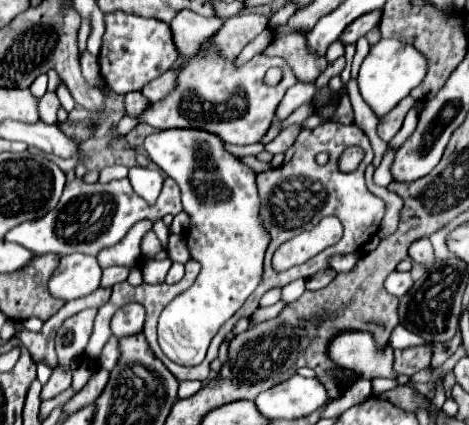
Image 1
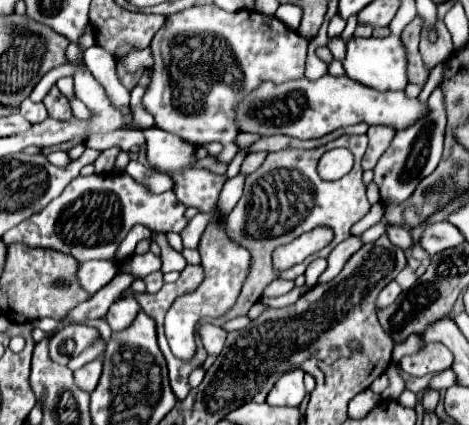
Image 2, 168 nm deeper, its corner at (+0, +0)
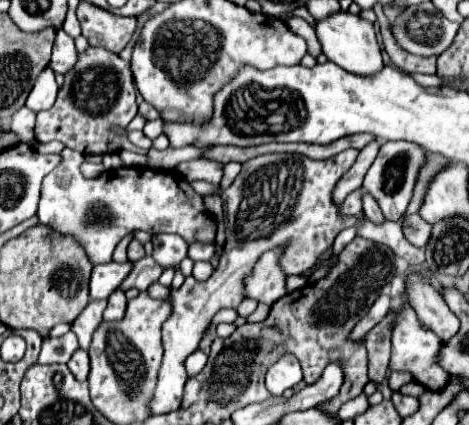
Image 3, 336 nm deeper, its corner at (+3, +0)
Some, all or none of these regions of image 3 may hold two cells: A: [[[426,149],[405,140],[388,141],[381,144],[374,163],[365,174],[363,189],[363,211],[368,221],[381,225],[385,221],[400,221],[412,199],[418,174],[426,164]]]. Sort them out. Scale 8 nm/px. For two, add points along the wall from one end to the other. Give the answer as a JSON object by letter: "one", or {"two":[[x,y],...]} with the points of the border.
{"A":{"two":[[364,192],[368,192],[372,196],[385,220]]}}

